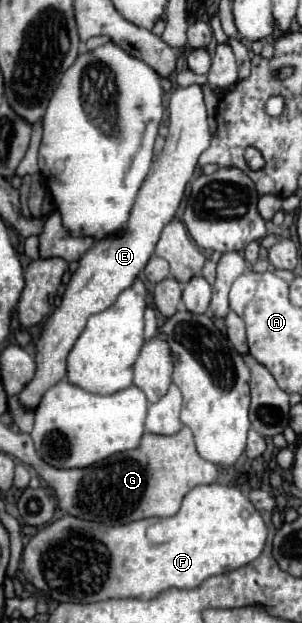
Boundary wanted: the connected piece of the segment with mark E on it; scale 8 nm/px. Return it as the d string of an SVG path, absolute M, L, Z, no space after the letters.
M190 85L186 89L176 89L170 95L170 125L168 125L168 137L164 151L156 159L156 163L150 167L138 197L132 205L128 227L122 235L108 235L92 249L86 251L86 255L80 259L78 269L72 273L62 305L50 315L50 319L44 325L44 331L36 343L36 375L32 383L20 393L20 403L26 409L34 409L42 395L62 381L66 377L66 357L76 343L78 335L84 331L88 317L108 309L116 297L128 289L136 275L146 267L150 255L154 253L154 247L158 243L160 231L166 223L172 221L172 217L178 211L178 205L184 197L184 187L190 181L198 157L204 149L210 147L210 127L206 121L206 107L200 85Z

